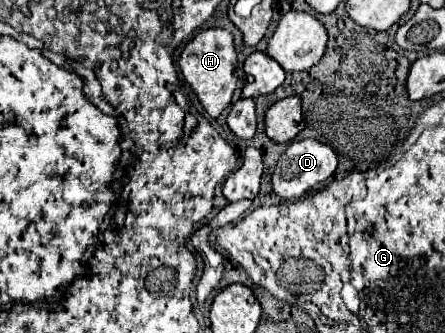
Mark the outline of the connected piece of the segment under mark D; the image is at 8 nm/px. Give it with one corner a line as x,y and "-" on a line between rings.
303,139
303,141
293,141
289,149
279,157
275,171
273,171
273,191
283,197
283,199
299,199
305,195
309,189
313,189
317,183
325,181
331,177
337,169
337,155
329,145
323,145
315,139

